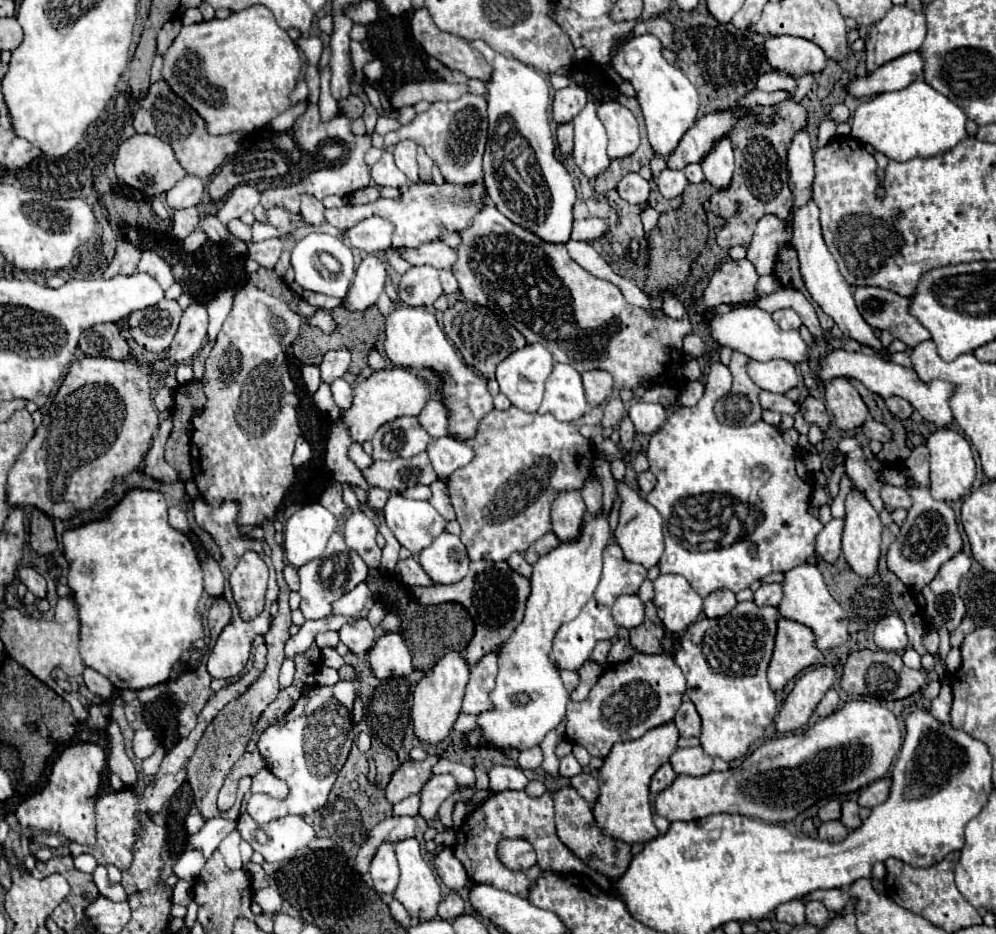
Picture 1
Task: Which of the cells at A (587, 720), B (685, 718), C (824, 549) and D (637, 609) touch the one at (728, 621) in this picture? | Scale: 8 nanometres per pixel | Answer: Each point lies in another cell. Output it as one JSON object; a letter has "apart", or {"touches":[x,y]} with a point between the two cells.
{"A":{"touches":[681,671]},"B":{"touches":[699,716]},"C":"apart","D":"apart"}

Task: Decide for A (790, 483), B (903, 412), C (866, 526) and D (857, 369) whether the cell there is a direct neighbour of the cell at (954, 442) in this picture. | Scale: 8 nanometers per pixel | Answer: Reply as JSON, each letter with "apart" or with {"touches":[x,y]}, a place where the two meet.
{"A":"apart","B":"apart","C":"apart","D":{"touches":[942,426]}}

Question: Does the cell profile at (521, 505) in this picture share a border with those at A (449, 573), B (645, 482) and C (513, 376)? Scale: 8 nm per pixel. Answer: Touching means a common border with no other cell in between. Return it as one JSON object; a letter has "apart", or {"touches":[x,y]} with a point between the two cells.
{"A":{"touches":[465,547]},"B":"apart","C":{"touches":[524,409]}}

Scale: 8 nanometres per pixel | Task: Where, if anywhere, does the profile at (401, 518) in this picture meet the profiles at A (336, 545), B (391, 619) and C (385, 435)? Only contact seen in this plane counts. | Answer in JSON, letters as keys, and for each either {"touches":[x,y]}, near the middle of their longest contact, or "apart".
{"A":"apart","B":"apart","C":"apart"}

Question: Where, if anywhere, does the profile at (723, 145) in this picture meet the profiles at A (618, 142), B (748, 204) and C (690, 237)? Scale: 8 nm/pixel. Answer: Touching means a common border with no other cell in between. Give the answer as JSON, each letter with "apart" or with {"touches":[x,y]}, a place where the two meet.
{"A":"apart","B":{"touches":[734,161]},"C":{"touches":[714,186]}}

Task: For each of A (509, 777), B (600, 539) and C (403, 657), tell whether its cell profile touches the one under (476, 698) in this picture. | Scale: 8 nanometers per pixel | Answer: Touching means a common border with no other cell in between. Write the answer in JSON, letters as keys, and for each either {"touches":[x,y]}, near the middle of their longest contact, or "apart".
{"A":"apart","B":{"touches":[494,686]},"C":"apart"}

